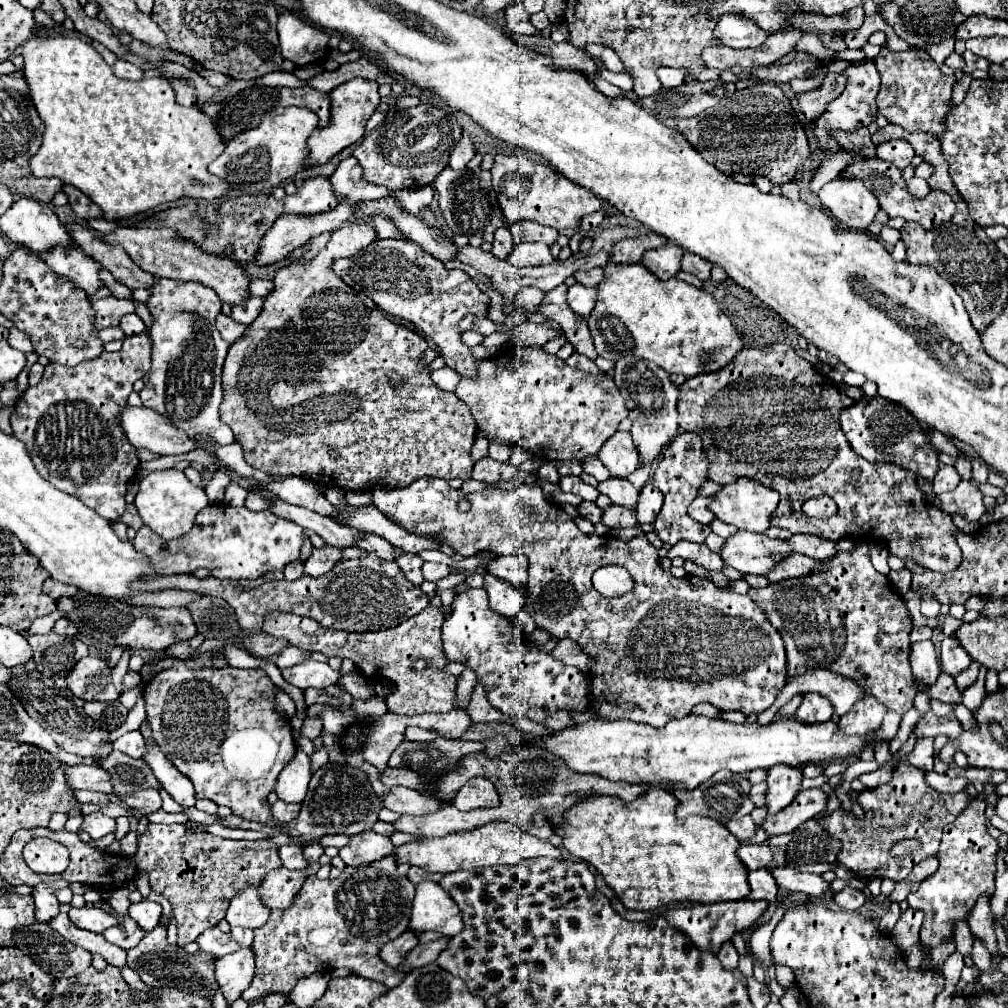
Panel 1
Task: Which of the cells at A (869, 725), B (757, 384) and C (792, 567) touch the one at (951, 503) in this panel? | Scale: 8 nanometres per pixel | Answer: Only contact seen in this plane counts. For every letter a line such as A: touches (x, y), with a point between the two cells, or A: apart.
A: apart
B: touches (942, 510)
C: apart

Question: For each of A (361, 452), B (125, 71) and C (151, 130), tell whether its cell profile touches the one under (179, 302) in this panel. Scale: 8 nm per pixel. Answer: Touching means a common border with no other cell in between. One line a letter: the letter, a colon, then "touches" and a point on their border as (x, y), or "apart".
A: touches (222, 397)
B: apart
C: apart

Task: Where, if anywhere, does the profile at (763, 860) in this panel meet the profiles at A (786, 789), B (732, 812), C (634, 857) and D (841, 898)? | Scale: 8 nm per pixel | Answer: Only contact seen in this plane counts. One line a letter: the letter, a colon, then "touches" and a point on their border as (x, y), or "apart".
A: apart
B: apart
C: touches (740, 860)
D: apart

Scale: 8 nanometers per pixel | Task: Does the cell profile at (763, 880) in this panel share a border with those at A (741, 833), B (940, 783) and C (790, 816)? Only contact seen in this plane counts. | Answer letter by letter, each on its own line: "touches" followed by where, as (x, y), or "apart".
A: apart
B: apart
C: apart

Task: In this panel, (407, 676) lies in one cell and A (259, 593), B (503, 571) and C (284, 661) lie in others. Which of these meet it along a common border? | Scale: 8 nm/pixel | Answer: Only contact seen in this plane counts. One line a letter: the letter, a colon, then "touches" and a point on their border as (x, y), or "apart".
A: touches (340, 629)
B: apart
C: touches (299, 648)

